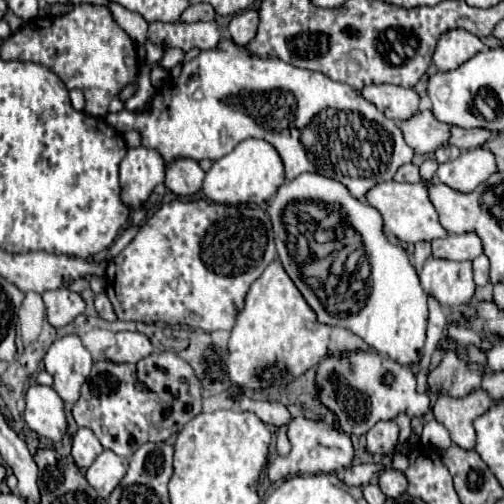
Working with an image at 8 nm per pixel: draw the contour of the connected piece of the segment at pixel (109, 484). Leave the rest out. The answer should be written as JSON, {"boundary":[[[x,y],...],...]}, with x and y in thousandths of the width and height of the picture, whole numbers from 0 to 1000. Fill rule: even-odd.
{"boundary":[[[208,891],[188,915],[185,923],[173,931],[169,946],[177,954],[177,962],[204,986],[212,990],[220,982],[220,974],[228,970],[228,962],[236,962],[236,954],[248,946],[252,938],[252,911],[236,907],[232,899]]]}

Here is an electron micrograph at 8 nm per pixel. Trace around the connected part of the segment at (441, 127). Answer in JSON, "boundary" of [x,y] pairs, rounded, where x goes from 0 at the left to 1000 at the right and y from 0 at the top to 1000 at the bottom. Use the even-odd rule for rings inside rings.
{"boundary":[[[827,220],[804,240],[792,240],[804,280],[823,296],[823,304],[851,308],[867,292],[887,288],[891,248],[867,240],[855,220]]]}

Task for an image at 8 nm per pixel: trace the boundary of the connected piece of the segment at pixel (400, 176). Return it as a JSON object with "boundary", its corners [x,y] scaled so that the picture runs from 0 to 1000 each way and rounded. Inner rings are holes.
{"boundary":[[[804,323],[792,331],[784,359],[804,359],[804,363],[831,363],[835,347],[831,347],[831,331],[819,323]]]}

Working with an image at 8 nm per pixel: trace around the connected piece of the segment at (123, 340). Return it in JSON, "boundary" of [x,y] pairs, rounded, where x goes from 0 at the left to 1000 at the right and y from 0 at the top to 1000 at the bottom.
{"boundary":[[[240,657],[232,661],[232,681],[208,696],[208,708],[228,720],[272,720],[276,712],[304,700],[304,681],[284,661]]]}

